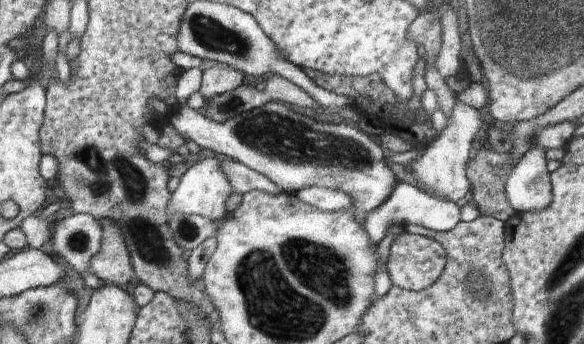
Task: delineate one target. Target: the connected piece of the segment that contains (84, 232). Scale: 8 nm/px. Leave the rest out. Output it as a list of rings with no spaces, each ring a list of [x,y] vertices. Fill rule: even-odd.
[[[74,214],[56,221],[49,241],[53,245],[53,254],[63,257],[91,289],[112,284],[100,280],[89,267],[89,261],[101,251],[102,235],[101,220],[89,214]]]

